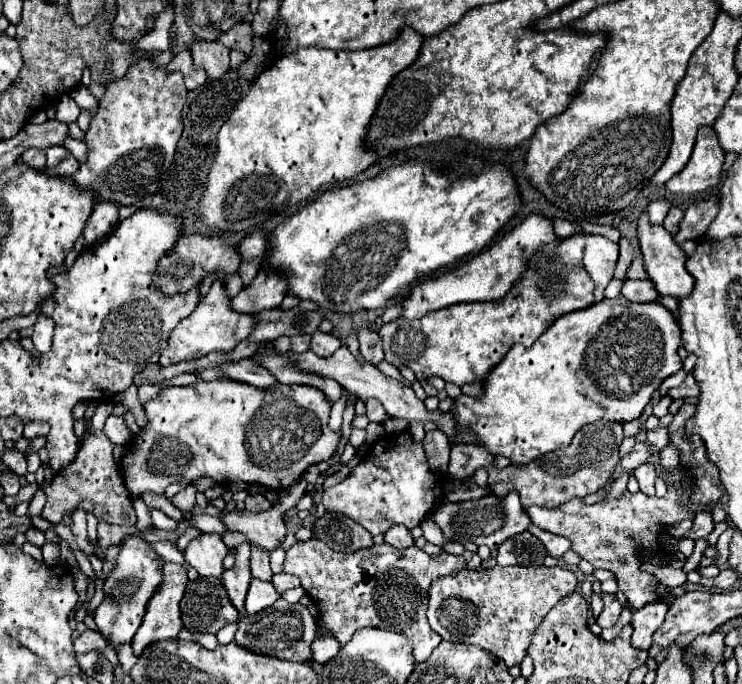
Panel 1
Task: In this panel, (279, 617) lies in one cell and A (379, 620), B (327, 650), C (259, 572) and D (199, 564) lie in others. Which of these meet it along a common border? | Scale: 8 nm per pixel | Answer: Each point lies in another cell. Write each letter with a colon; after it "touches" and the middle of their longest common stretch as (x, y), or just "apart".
A: touches (316, 628)
B: touches (309, 649)
C: apart
D: apart

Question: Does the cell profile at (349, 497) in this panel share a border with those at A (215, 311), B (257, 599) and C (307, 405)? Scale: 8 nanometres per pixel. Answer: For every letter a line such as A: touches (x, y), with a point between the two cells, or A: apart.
A: apart
B: apart
C: apart

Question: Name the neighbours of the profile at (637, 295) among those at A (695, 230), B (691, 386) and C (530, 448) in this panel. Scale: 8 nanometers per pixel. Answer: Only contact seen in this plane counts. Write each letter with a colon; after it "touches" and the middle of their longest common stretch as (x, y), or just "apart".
A: apart
B: apart
C: touches (635, 301)

